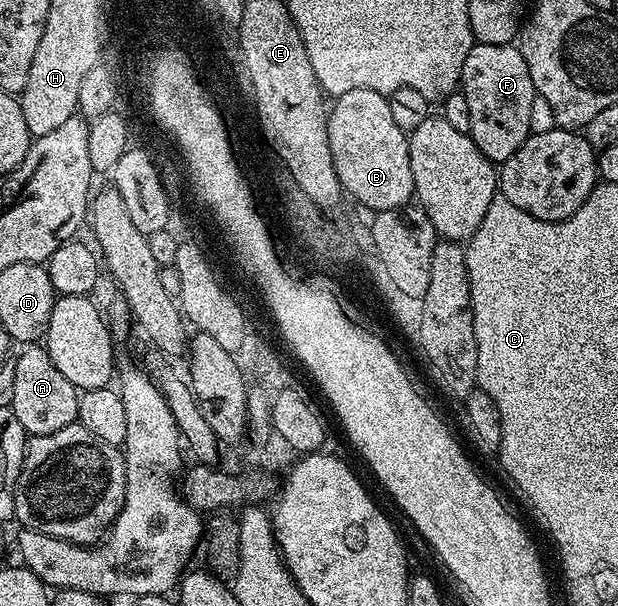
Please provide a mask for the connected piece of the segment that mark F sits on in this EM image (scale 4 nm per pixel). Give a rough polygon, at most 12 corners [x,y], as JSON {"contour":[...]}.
{"contour":[[473,44],[459,92],[469,137],[506,161],[534,128],[516,44]]}

